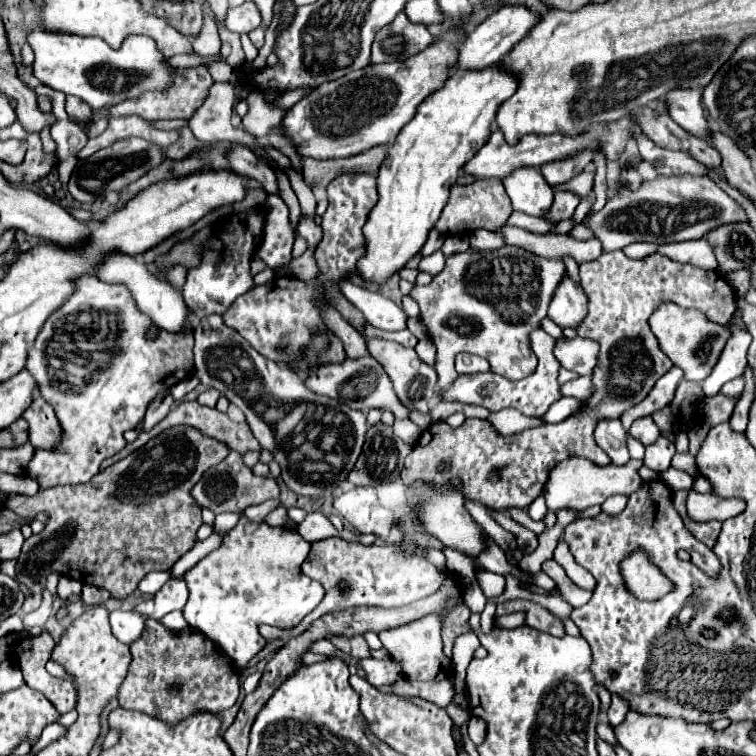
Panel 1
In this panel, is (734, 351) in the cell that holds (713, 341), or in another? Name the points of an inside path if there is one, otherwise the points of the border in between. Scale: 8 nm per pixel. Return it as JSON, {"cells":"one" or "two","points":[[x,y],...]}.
{"cells":"two","points":[[702,383],[713,371],[729,339],[729,331],[724,325]]}

